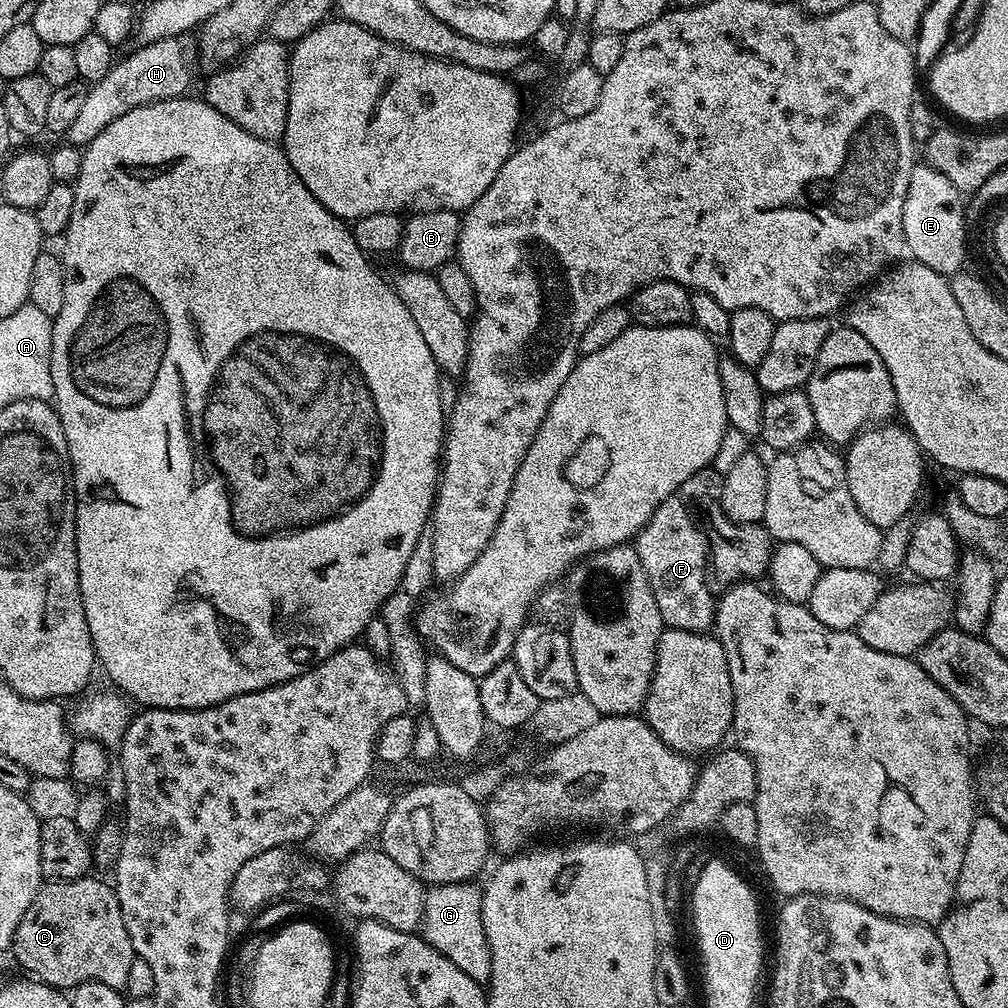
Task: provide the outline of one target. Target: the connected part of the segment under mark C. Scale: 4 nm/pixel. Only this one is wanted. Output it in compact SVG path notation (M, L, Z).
M89 874L81 880L41 883L34 902L30 902L30 910L26 910L26 914L22 914L22 922L18 922L18 930L12 939L11 955L16 955L17 962L28 971L25 973L52 988L71 990L93 980L123 990L126 977L130 975L130 962L137 959L130 934L126 934L126 922L122 922L122 906L118 906L115 887L111 883L103 884L94 877Z

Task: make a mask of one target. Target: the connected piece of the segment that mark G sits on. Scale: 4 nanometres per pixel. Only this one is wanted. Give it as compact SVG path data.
M472 882L429 887L424 898L422 935L430 946L434 946L434 950L450 958L458 970L470 974L474 982L484 986L492 976L492 951L482 926L480 893L481 889Z

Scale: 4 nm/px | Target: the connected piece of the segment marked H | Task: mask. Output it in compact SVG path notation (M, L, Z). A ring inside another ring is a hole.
M178 36L170 38L162 38L158 42L150 42L149 44L140 44L137 52L132 52L128 57L117 59L113 64L110 74L106 74L106 78L102 78L102 82L91 85L86 94L86 102L82 105L82 111L78 113L78 118L74 118L74 126L70 126L70 130L66 133L67 143L77 146L87 146L94 138L98 138L98 134L102 134L102 130L106 130L106 126L110 126L110 122L114 122L114 118L118 118L122 114L126 114L130 110L134 110L138 106L146 106L152 104L155 100L173 100L176 96L185 95L192 84L192 68L194 72L194 64L187 60L188 48L184 45L185 41Z

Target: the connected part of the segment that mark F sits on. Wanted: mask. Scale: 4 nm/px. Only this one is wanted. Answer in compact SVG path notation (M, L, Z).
M679 495L666 498L658 506L658 510L650 514L650 522L646 522L646 526L634 537L634 547L642 562L642 570L646 570L646 578L650 582L654 602L658 602L658 610L662 614L665 625L687 632L707 633L716 622L716 600L708 589L708 576L710 580L708 542L689 514L687 506L680 501Z

